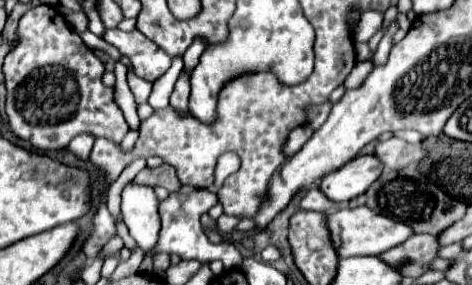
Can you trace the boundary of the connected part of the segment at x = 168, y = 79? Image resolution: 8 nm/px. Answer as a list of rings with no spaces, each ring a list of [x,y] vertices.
[[[178,55],[178,57],[172,57],[170,69],[168,69],[160,79],[154,81],[154,87],[152,87],[152,93],[150,93],[150,99],[148,99],[148,103],[150,103],[152,107],[166,107],[166,105],[168,105],[170,93],[172,93],[172,89],[174,89],[174,83],[176,83],[182,67],[184,67],[182,57],[180,57],[180,55]]]

